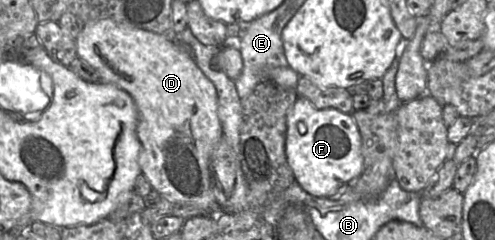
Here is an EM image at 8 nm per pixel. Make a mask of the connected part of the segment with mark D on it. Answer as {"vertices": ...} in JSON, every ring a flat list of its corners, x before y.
{"vertices":[[111,19,85,23,75,43,78,58,99,73,100,82,115,84,133,98,138,111,136,133,141,144,138,162,151,187,175,206,190,205,198,208,201,215,217,215,220,206,211,187,210,162,223,136,218,115,218,94,193,56,178,41,170,41,157,33]]}

